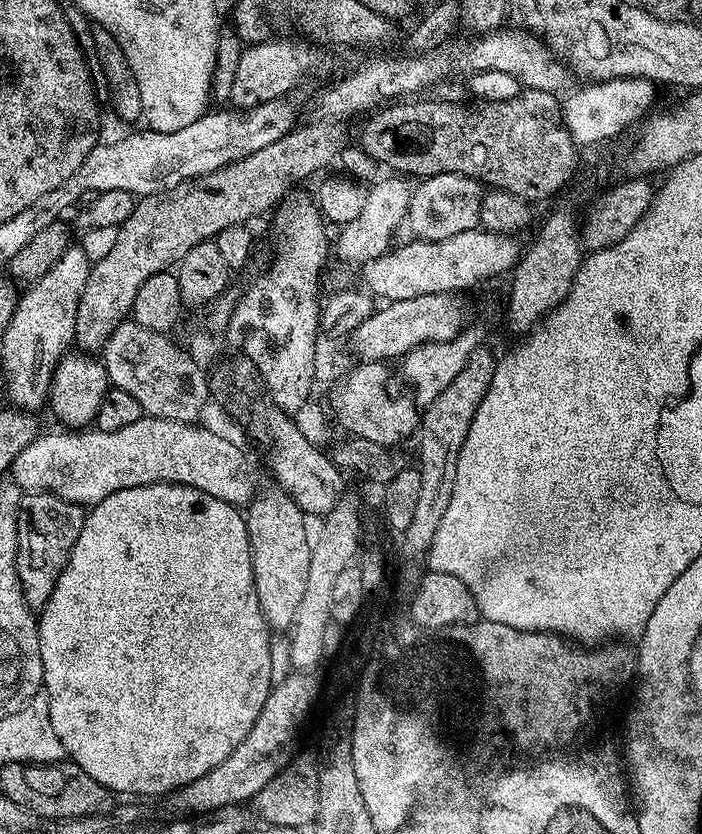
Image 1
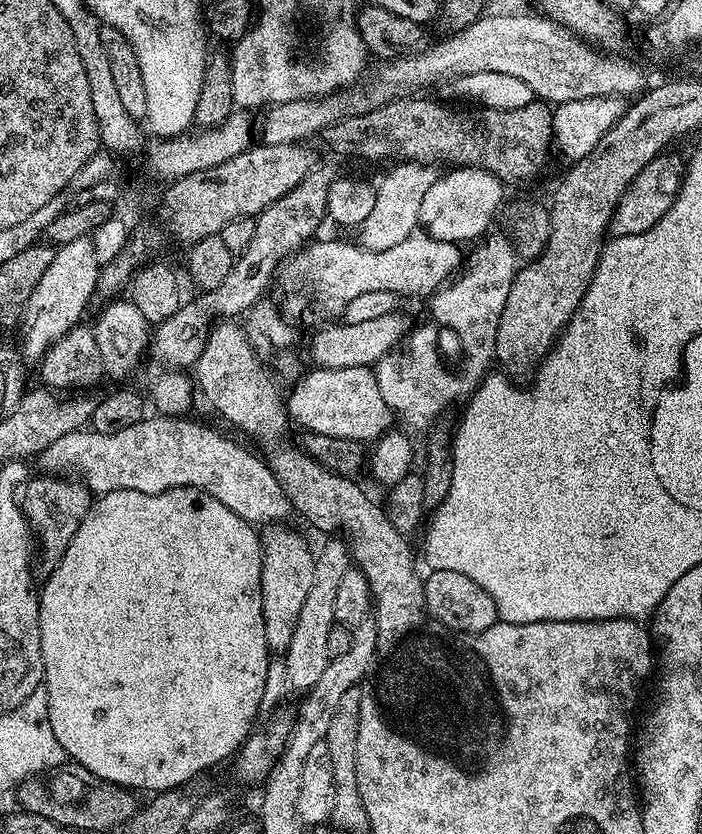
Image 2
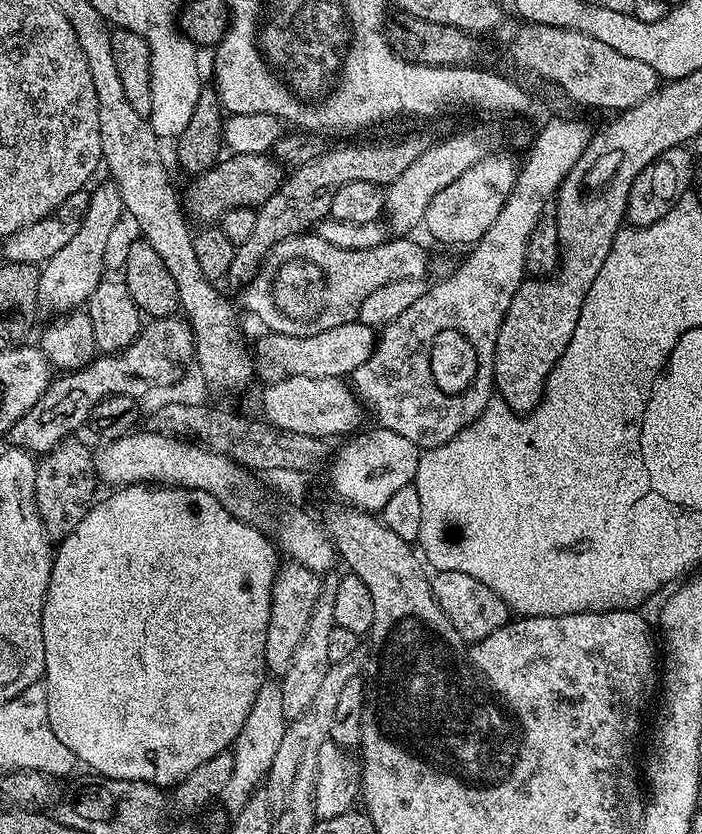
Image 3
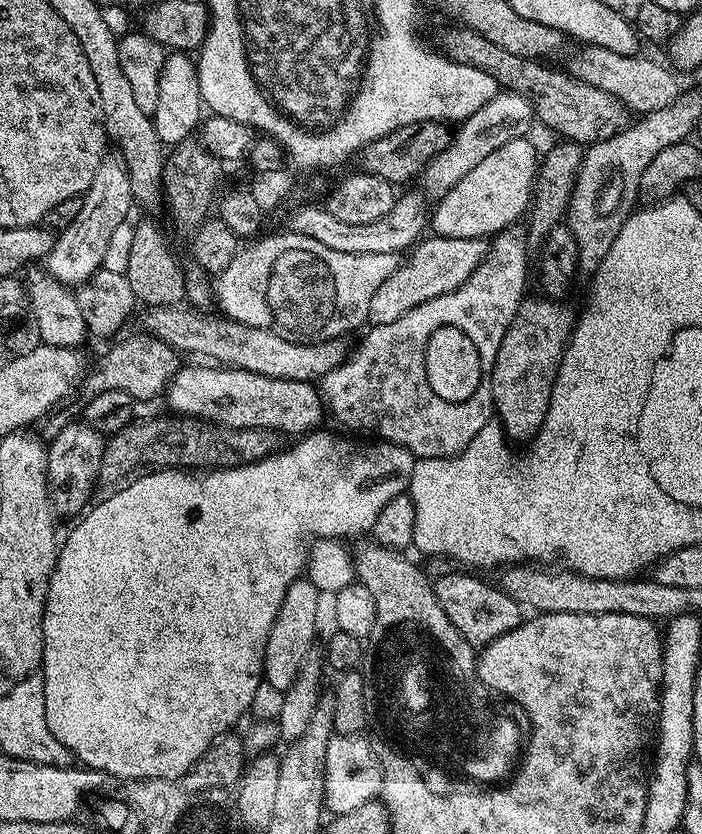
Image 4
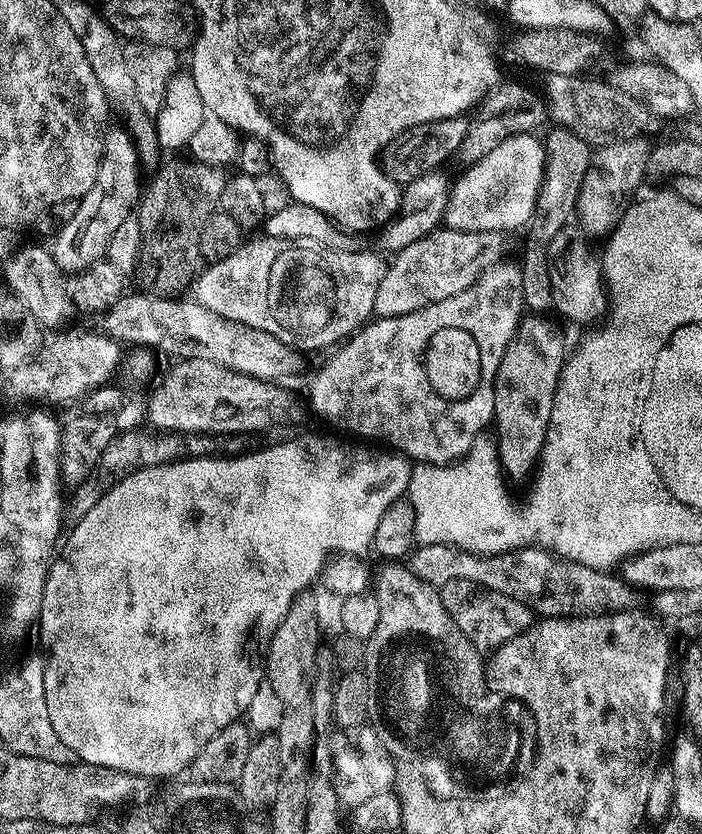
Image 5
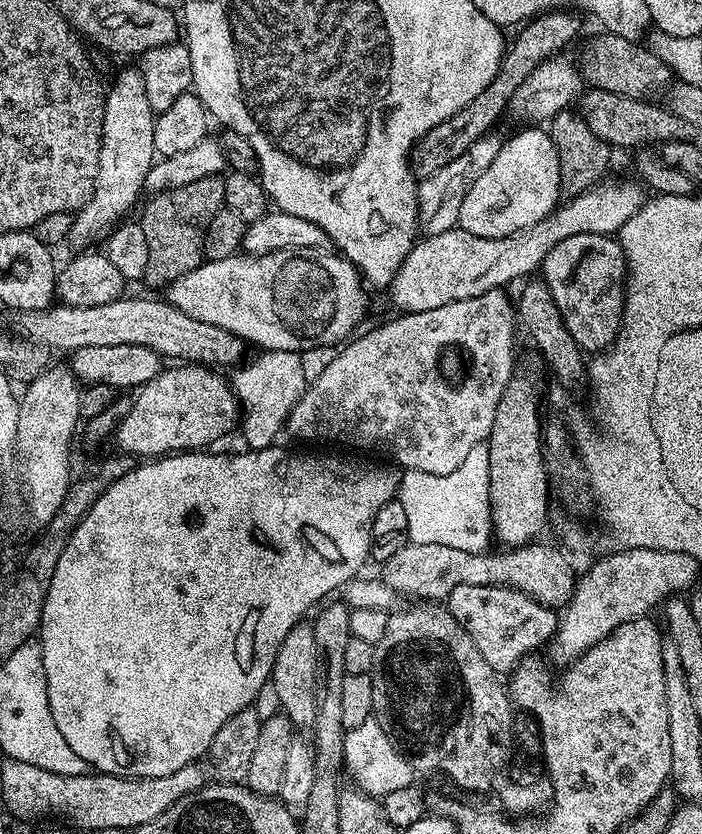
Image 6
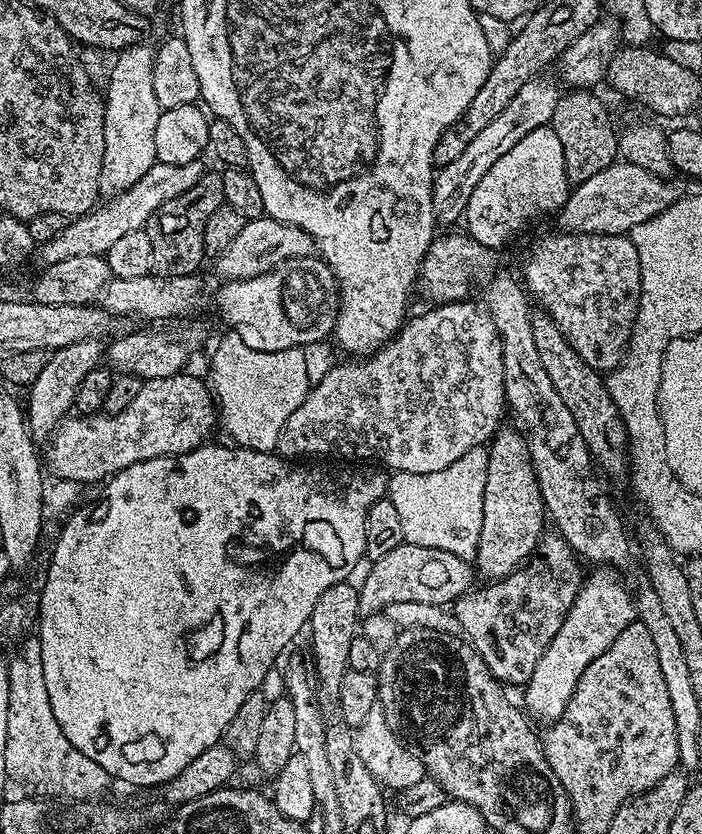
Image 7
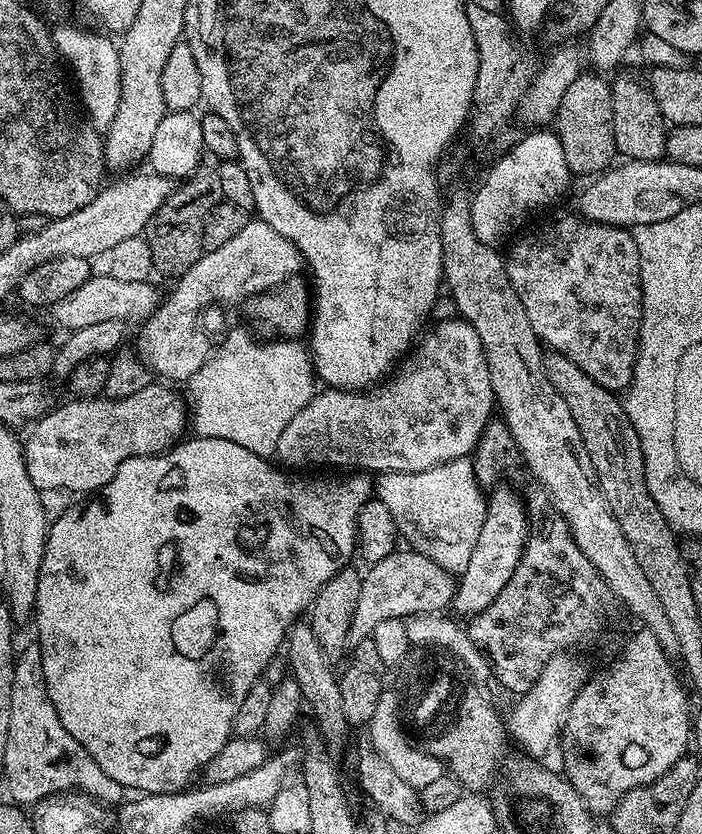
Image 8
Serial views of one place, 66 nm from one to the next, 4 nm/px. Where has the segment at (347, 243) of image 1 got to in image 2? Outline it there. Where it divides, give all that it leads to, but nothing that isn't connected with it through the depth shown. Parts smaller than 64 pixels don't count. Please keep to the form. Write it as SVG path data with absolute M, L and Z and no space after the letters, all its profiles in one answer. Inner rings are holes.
M406 160L392 166L392 169L375 185L376 201L374 210L358 227L359 247L369 251L390 250L398 242L406 242L417 231L422 210L422 198L430 186L434 186L438 172L433 165L419 164L416 160Z

